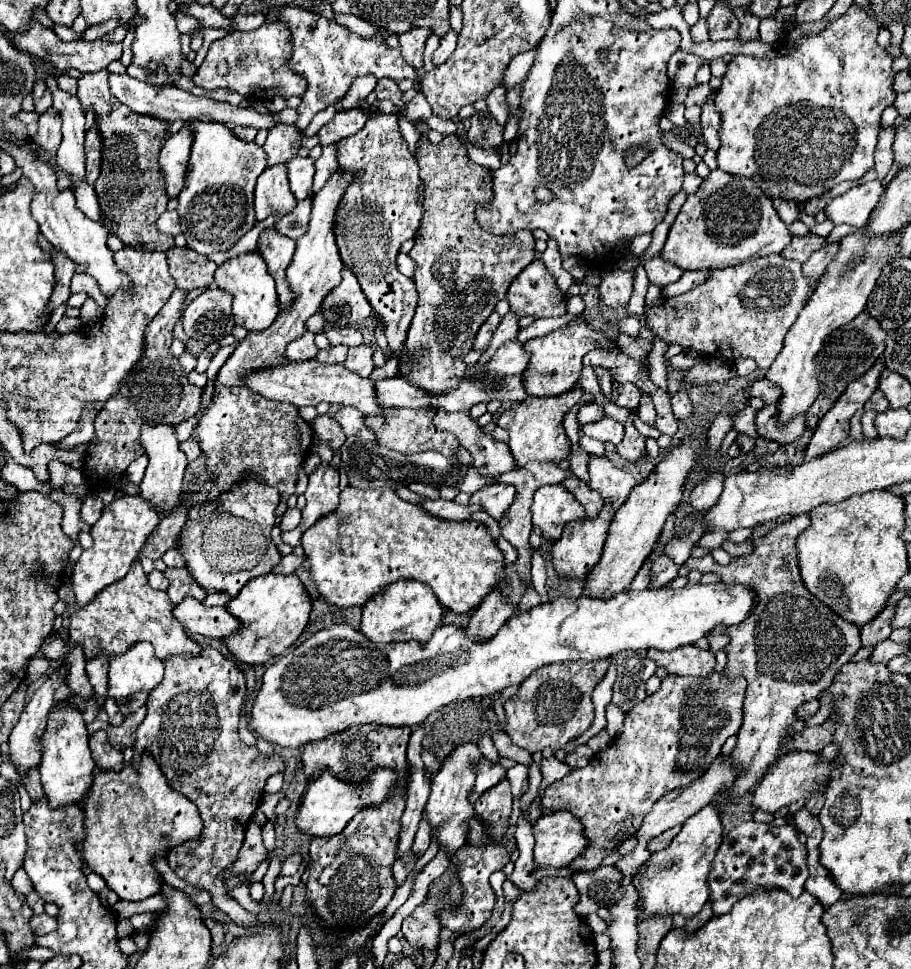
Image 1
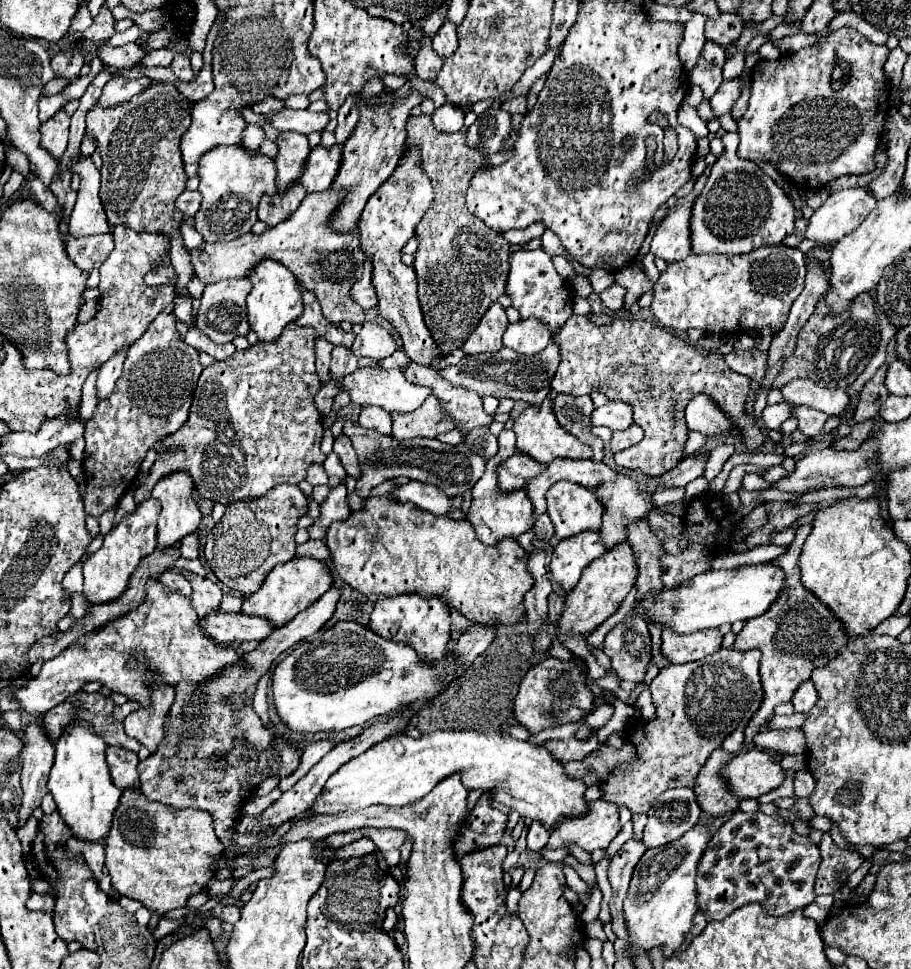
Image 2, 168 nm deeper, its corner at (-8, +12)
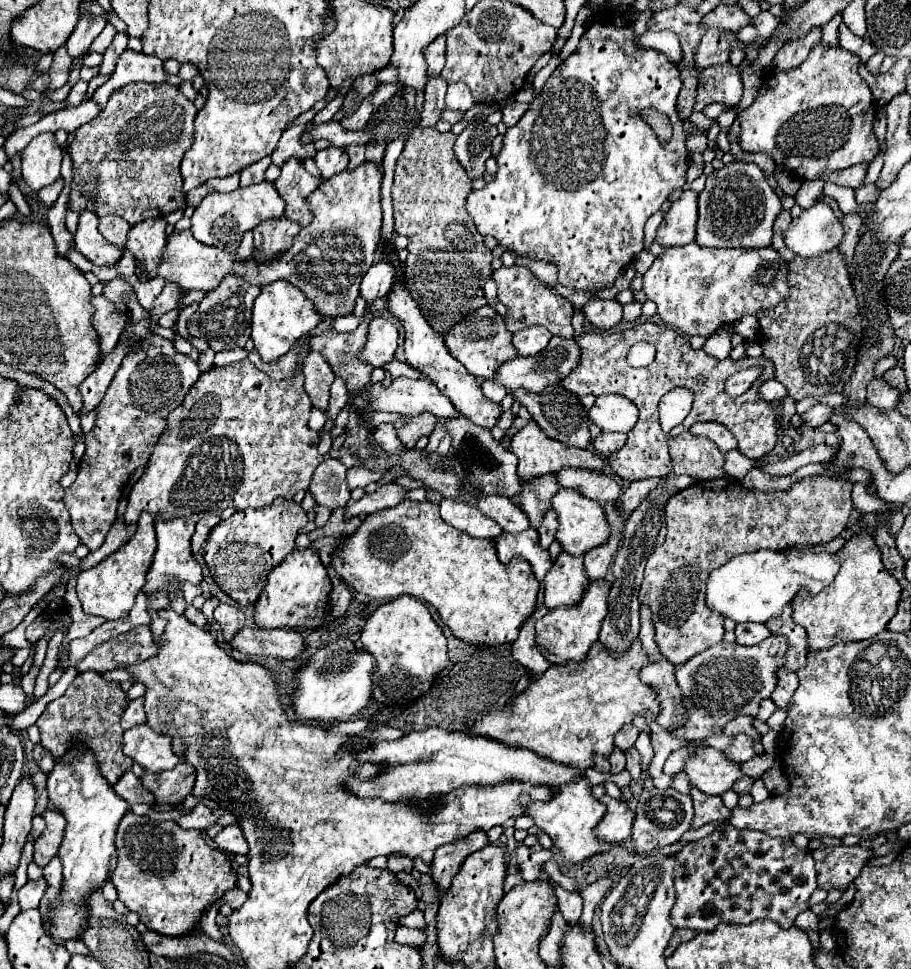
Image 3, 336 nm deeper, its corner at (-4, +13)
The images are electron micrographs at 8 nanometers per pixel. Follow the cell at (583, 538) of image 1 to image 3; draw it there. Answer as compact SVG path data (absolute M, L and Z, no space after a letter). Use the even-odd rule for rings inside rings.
M562 551L554 561L552 569L544 577L546 585L546 607L554 609L560 605L574 605L582 599L588 577L584 573L584 557L574 557Z

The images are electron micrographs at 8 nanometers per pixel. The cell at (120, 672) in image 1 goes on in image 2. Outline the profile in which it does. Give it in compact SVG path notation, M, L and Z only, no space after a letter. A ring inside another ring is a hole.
M156 688L152 692L152 706L140 708L132 712L124 720L124 730L130 738L138 740L142 746L150 750L150 754L156 752L158 744L164 740L164 722L168 718L168 710L174 702L174 690L172 688Z

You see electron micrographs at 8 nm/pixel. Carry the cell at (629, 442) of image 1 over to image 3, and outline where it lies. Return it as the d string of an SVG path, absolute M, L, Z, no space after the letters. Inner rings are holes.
M600 433L594 439L594 447L596 447L596 451L610 455L610 453L618 451L626 443L626 439L628 439L626 433Z

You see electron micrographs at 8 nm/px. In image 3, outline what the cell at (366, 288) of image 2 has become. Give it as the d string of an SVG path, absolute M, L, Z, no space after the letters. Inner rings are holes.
M380 261L374 263L368 273L362 279L360 285L360 297L370 305L376 299L382 299L390 293L392 289L392 281L394 281L394 269L388 261Z

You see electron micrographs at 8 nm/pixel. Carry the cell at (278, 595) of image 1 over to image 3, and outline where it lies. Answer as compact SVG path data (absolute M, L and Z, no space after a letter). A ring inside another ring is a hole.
M294 549L284 559L284 563L276 565L270 571L266 587L262 589L258 601L254 603L254 621L260 629L276 629L276 627L312 629L322 623L320 615L326 607L330 589L332 589L332 583L320 557L316 557L312 549Z

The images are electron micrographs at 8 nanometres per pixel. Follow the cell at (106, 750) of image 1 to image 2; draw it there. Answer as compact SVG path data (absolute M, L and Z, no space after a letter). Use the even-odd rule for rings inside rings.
M108 746L106 748L106 760L108 760L108 766L110 766L112 782L120 790L138 790L140 788L138 770L136 770L138 756L134 752Z

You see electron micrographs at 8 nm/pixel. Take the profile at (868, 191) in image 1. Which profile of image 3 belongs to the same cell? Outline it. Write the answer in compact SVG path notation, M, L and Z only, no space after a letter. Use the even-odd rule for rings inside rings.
M818 201L814 207L804 209L800 217L792 219L784 233L784 243L802 257L818 257L832 251L844 239L842 219L826 201Z

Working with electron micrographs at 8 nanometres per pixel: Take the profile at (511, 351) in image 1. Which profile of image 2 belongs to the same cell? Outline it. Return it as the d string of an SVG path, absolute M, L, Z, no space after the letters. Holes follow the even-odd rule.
M536 318L510 324L508 330L504 332L504 346L526 356L542 352L550 344L550 340L552 340L552 334L548 326Z

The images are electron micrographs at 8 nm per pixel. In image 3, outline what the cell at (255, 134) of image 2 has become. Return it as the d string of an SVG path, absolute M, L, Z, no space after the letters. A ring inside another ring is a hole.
M264 157L262 161L256 161L256 163L248 165L248 167L240 173L240 185L252 185L252 183L264 181L264 171L268 169L270 163L272 163L272 159L270 159L270 157Z

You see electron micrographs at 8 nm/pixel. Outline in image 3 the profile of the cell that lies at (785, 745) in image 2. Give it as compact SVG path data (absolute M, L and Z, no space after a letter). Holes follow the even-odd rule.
M736 735L732 745L726 749L726 753L728 753L728 757L732 757L732 761L744 763L756 755L754 743L756 743L756 739L752 739L748 735Z

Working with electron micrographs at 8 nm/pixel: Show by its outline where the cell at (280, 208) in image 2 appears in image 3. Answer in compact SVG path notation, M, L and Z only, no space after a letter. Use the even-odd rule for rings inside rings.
M278 217L278 219L266 219L254 229L254 247L262 249L264 257L270 259L278 255L280 251L288 249L292 245L292 237L302 229L300 223Z

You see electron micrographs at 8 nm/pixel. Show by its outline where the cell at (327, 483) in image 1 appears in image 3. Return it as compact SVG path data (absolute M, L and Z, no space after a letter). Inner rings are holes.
M338 507L332 511L328 523L322 527L322 529L314 529L308 533L308 537L314 541L316 537L322 537L322 535L328 535L328 537L344 537L344 535L350 535L354 533L358 527L360 527L360 517L346 517L344 515L346 509L344 507Z

